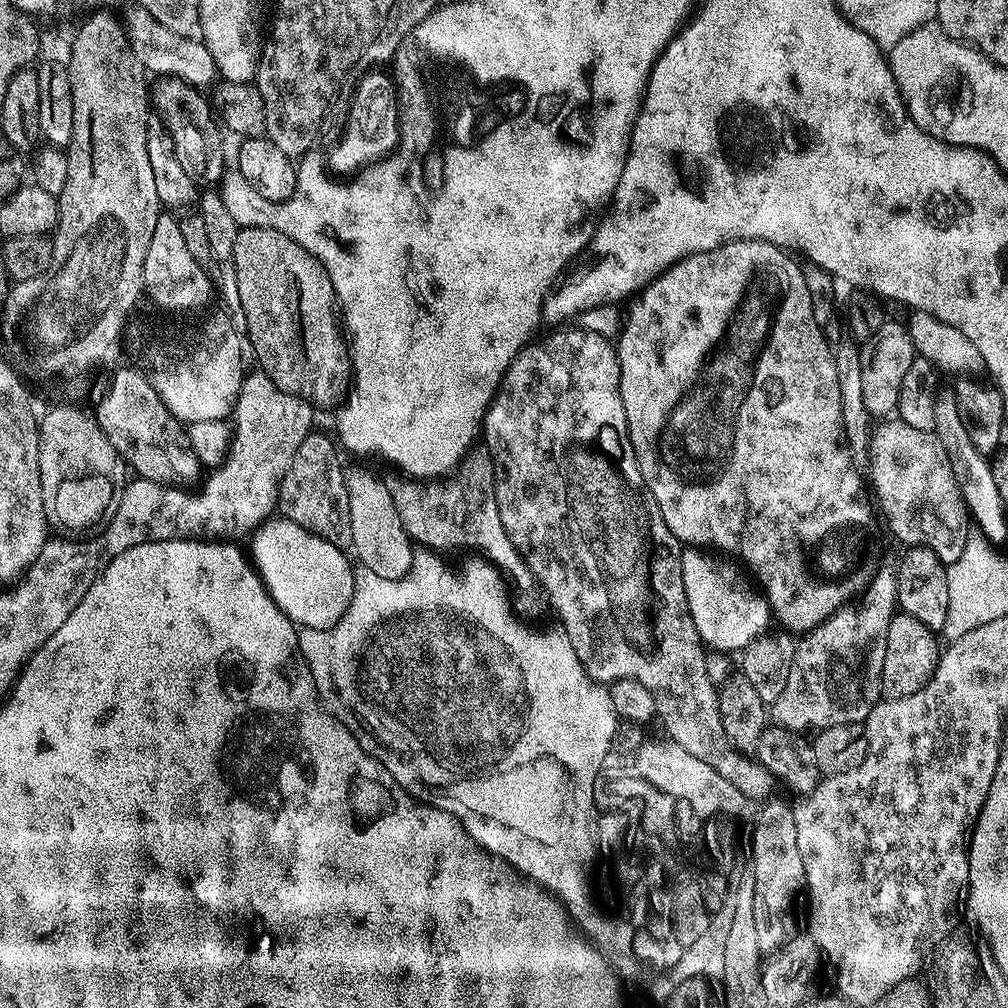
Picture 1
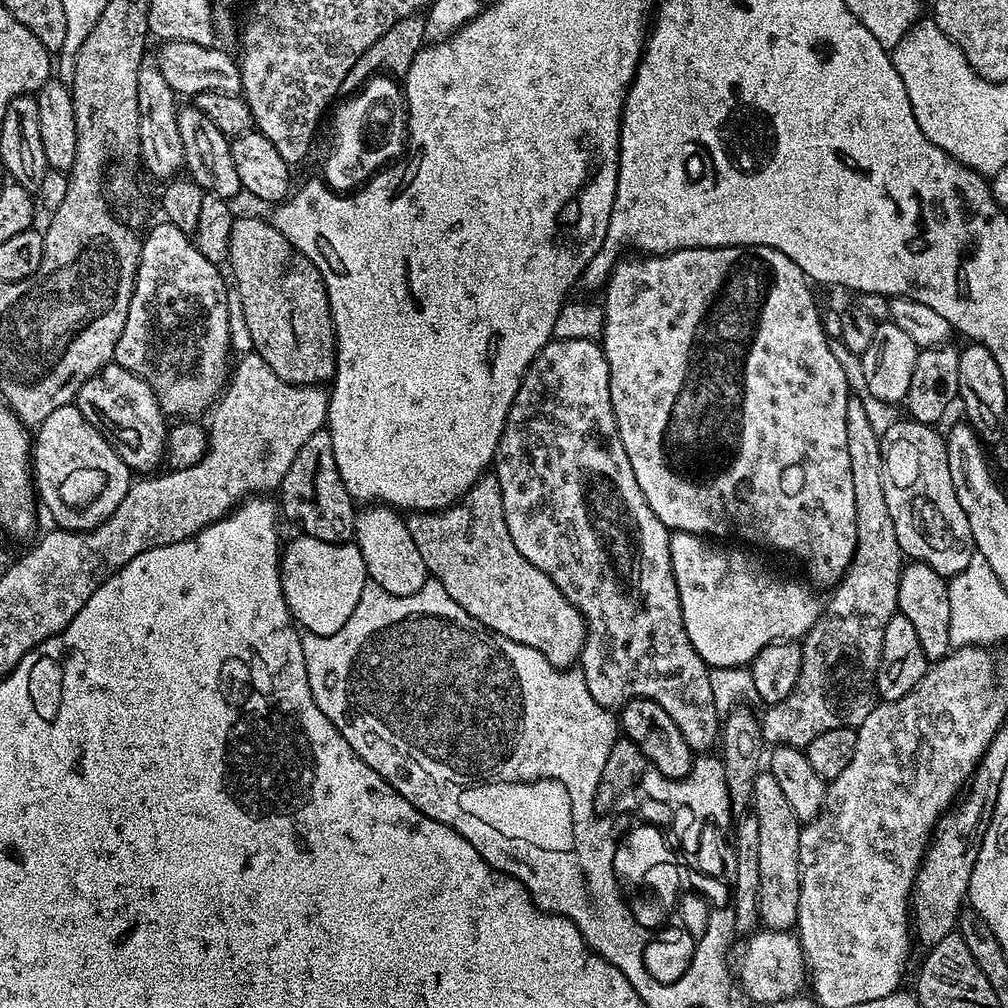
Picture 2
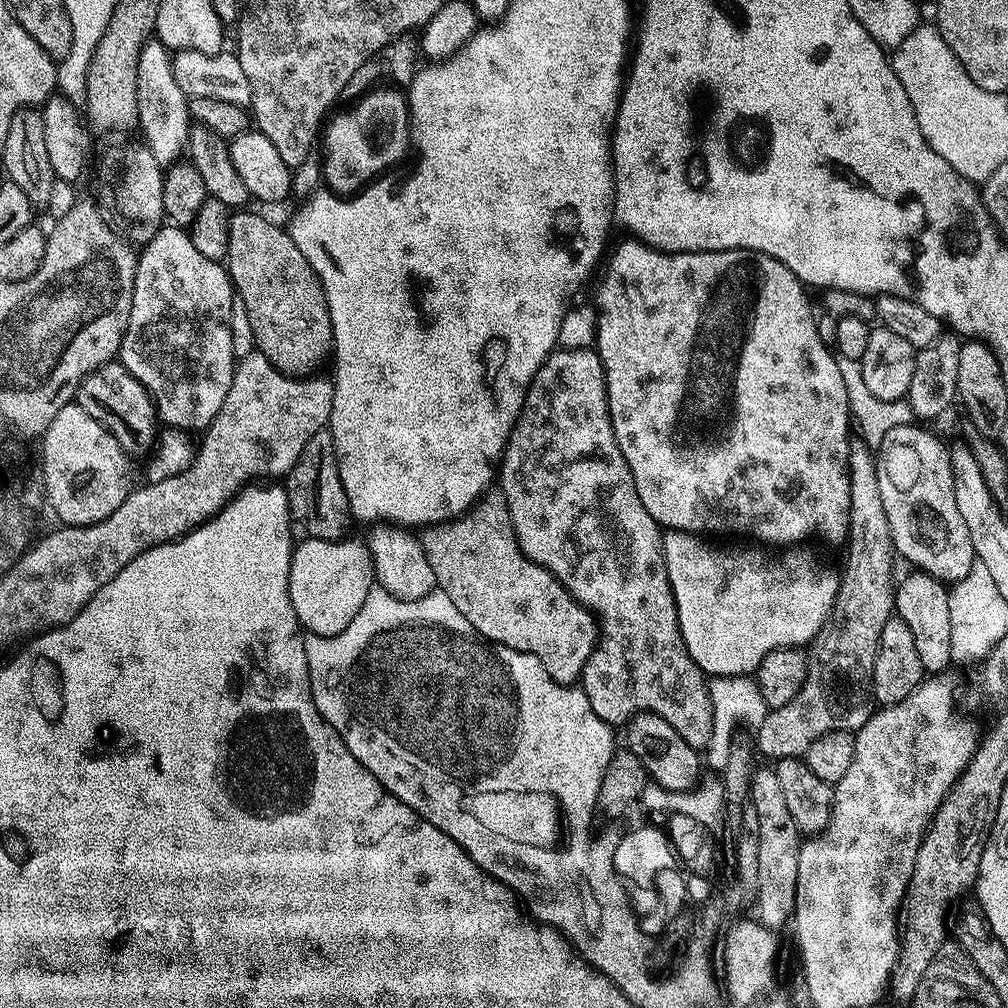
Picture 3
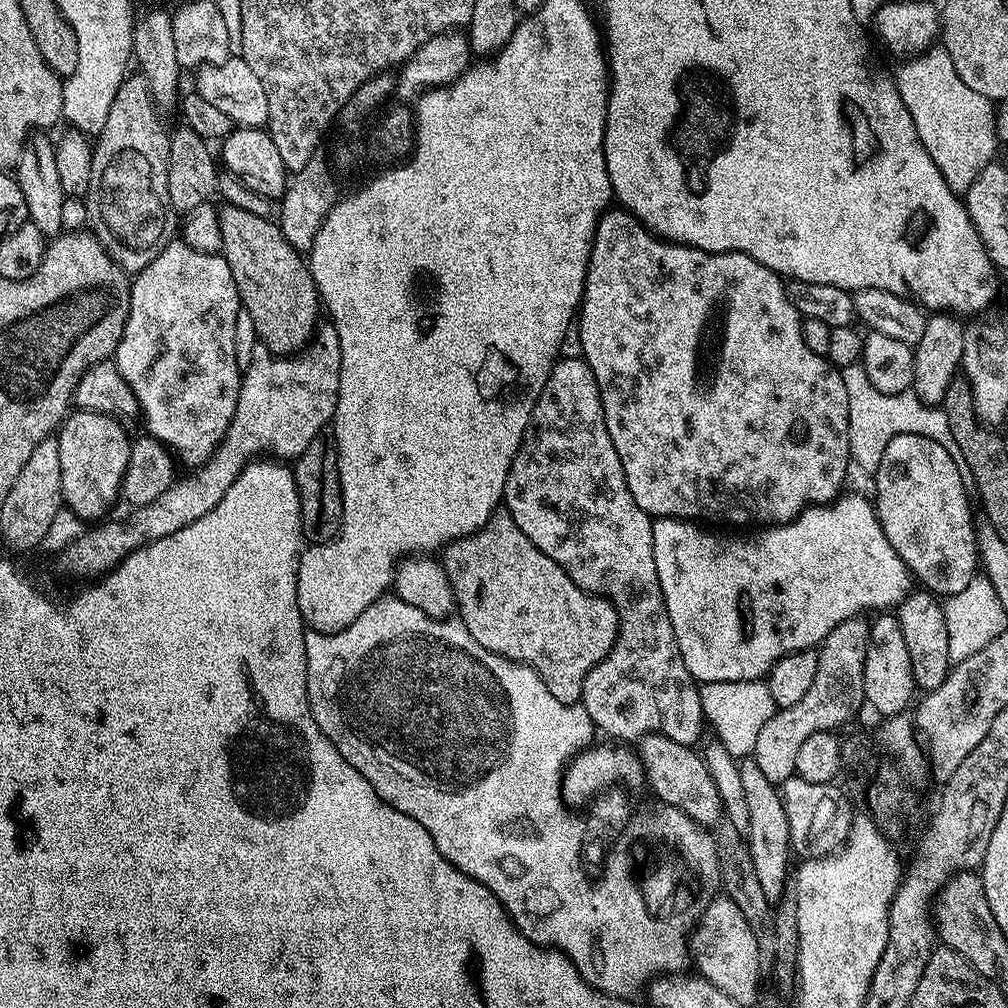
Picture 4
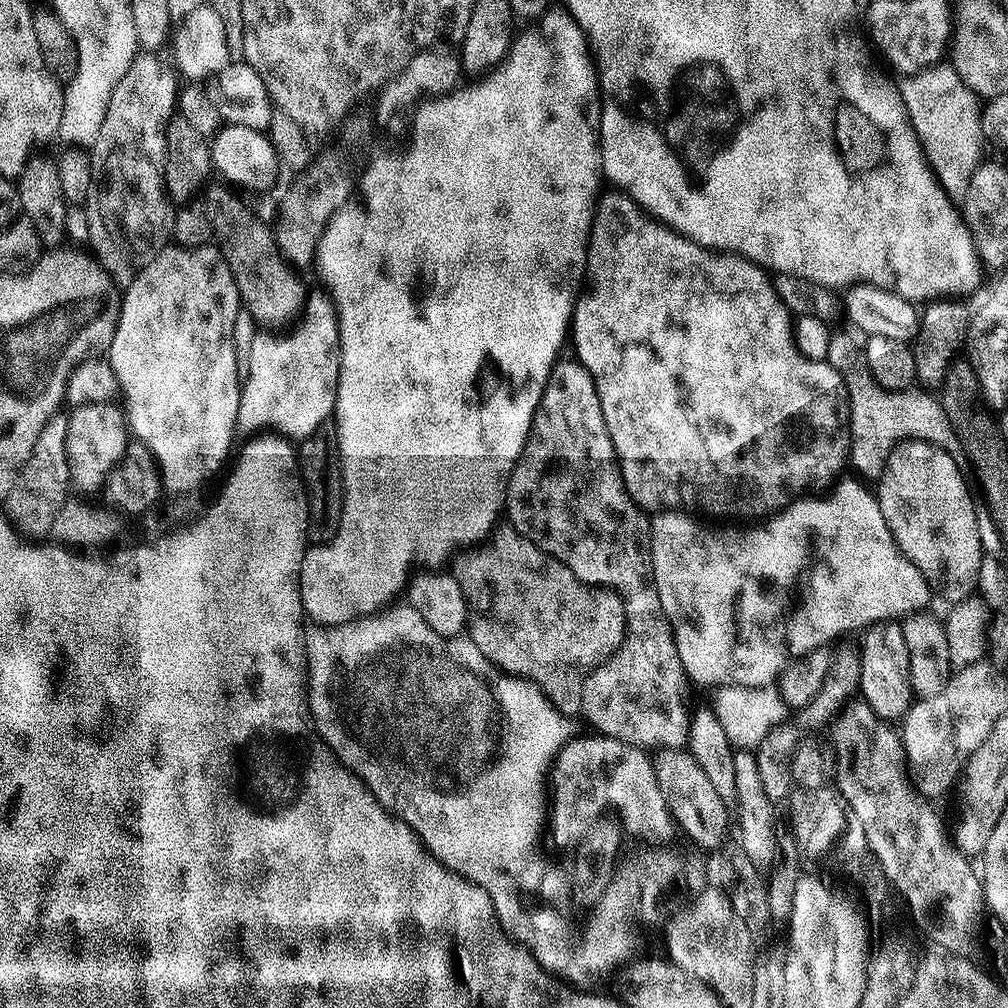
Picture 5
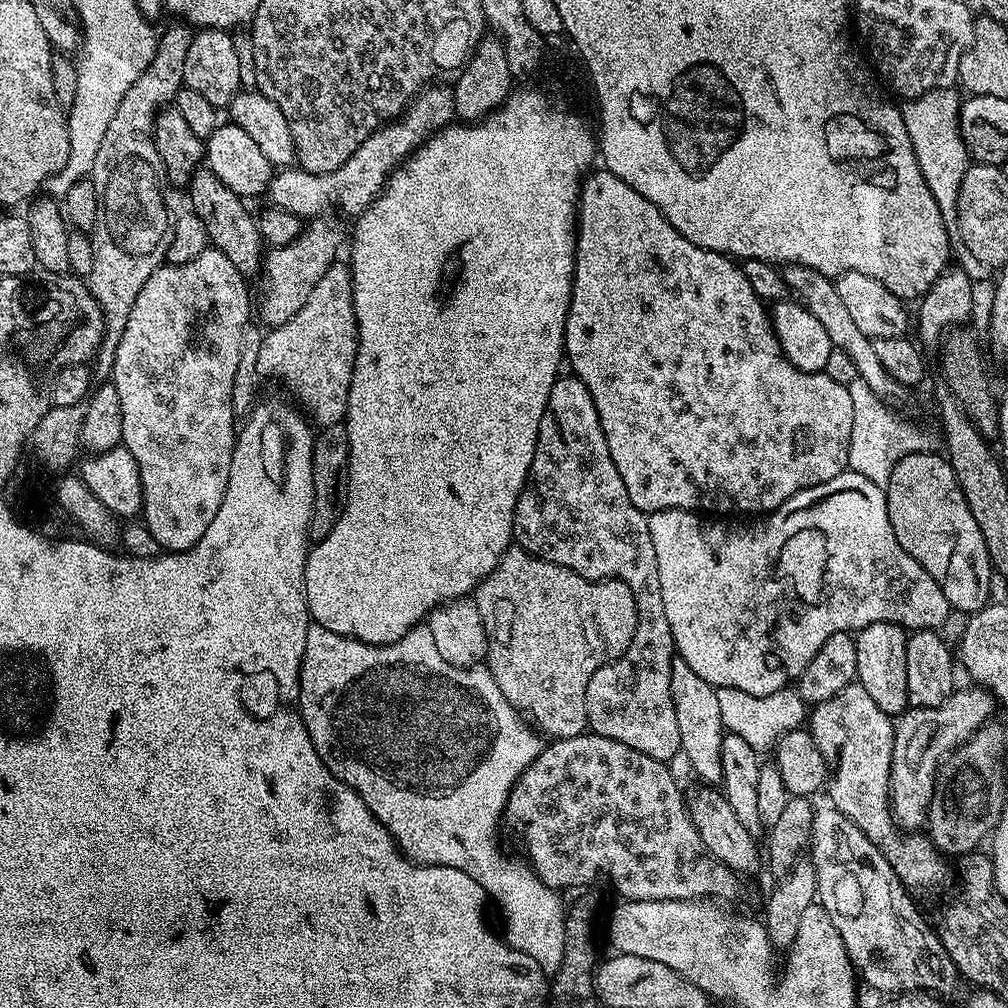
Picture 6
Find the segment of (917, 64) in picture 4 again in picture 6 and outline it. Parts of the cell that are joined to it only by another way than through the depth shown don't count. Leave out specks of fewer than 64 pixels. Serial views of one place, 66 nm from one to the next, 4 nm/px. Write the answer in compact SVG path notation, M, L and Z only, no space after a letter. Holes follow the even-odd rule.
M935 88L926 94L909 99L903 105L906 134L910 134L910 146L914 146L914 158L918 158L918 170L926 178L926 186L938 204L945 224L956 223L958 190L962 178L970 166L970 153L960 133L960 105L962 96L952 88ZM957 92L957 93L956 93ZM960 95L960 96L959 96Z

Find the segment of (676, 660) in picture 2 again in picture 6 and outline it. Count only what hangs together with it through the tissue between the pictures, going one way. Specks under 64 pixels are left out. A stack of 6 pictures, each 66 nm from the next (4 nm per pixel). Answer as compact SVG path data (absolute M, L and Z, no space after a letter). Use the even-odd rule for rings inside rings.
M561 375L556 379L548 395L548 401L546 402L544 413L538 426L538 438L534 446L534 458L530 462L528 479L524 482L524 489L520 491L520 497L516 499L516 513L512 519L512 534L515 543L519 547L525 548L531 556L537 556L543 560L549 560L555 564L566 566L570 570L582 574L587 580L602 580L605 578L621 580L622 582L626 582L626 586L630 586L630 590L634 596L640 596L640 607L636 609L640 632L634 630L634 638L630 642L630 646L626 646L626 650L617 660L611 660L609 664L603 664L598 670L594 670L594 674L586 686L588 728L597 736L605 736L614 742L622 742L626 746L638 750L650 758L668 762L671 761L670 758L672 755L677 755L681 751L678 723L674 714L674 701L671 698L670 692L670 672L674 659L674 645L672 643L672 635L670 634L670 622L666 622L666 606L662 602L662 586L658 582L658 558L654 558L654 542L650 542L648 516L640 512L638 506L634 506L630 502L630 494L626 494L626 486L622 486L622 474L618 474L618 466L614 466L614 458L610 458L610 450L606 446L606 438L600 426L598 412L594 406L594 402L590 398L590 390L586 390L586 386L576 375L567 375Z

